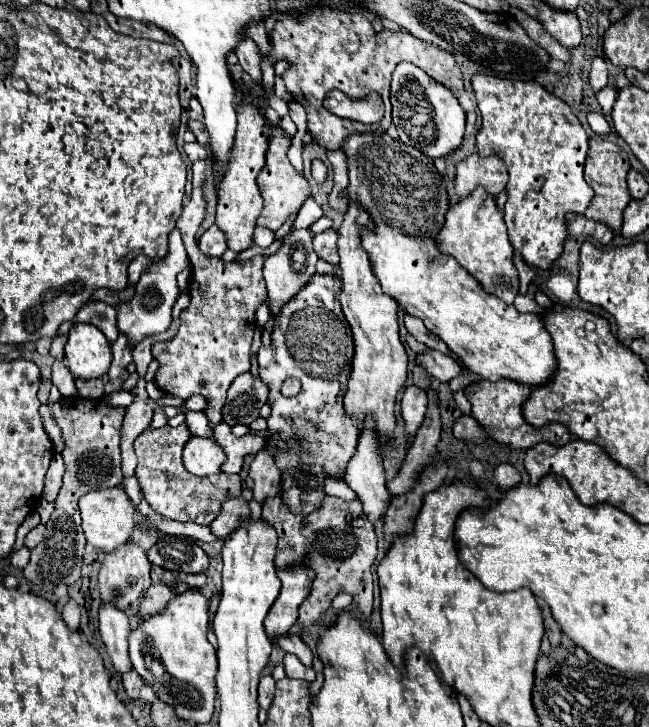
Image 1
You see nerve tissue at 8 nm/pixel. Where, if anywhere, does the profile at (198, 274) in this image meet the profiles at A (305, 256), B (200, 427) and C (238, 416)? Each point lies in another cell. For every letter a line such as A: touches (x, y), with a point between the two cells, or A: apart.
A: touches (263, 278)
B: touches (207, 417)
C: touches (227, 391)

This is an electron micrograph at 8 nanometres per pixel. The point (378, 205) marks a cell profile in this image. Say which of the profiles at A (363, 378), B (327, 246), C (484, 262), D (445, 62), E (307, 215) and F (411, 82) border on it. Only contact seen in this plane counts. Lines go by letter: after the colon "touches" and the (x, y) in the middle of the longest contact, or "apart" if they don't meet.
A: touches (368, 253)
B: apart
C: touches (462, 265)
D: touches (355, 133)
E: apart
F: touches (415, 148)

